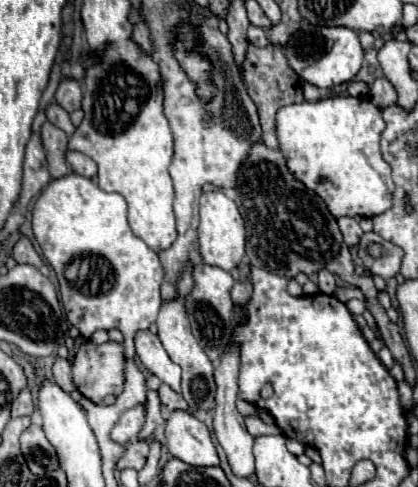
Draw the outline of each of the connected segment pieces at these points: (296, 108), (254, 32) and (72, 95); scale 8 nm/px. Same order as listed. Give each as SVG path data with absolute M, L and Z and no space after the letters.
M333 96L333 98L325 98L317 102L289 104L277 112L279 146L283 156L287 158L289 170L295 174L297 180L301 180L307 188L315 190L325 200L329 212L335 218L341 218L341 216L373 218L391 208L395 184L391 178L391 168L383 160L379 150L379 140L383 130L385 130L385 122L383 122L381 110L373 106L367 96L365 98Z
M249 26L247 30L247 40L253 42L255 46L269 46L269 38L267 38L267 30L263 28L257 28L257 26Z
M63 78L59 88L57 88L57 92L55 92L55 100L67 112L79 110L81 108L81 86L79 86L79 82Z

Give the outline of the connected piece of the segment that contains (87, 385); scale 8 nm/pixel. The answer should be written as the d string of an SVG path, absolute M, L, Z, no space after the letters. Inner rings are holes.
M85 342L79 346L75 358L73 358L73 382L75 388L91 402L103 400L107 394L119 396L123 392L123 368L125 368L125 354L123 354L123 344L121 342L105 342L105 344L93 344Z

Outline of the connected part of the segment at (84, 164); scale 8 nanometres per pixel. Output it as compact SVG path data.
M69 150L69 152L67 152L67 162L69 162L69 166L73 168L75 174L81 174L81 176L85 176L85 178L91 178L91 176L97 174L97 164L95 164L89 156L85 156L85 154L81 154L81 152Z

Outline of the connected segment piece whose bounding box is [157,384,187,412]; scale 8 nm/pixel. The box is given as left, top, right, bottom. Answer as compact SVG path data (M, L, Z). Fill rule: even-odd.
M161 384L157 392L159 392L159 396L161 396L163 406L165 406L169 412L173 412L173 410L187 410L187 404L185 404L185 402L179 402L179 394L173 392L167 384Z

